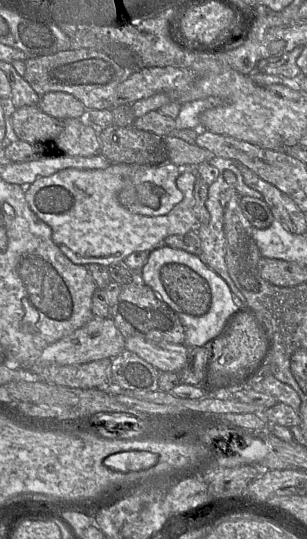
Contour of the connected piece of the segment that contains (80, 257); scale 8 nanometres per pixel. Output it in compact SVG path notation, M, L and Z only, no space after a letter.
M111 164L106 169L80 170L69 168L51 176L42 177L33 182L25 192L25 199L31 210L52 230L52 240L62 253L74 264L89 265L111 264L123 262L133 252L151 251L164 244L166 237L185 234L198 229L201 224L194 213L194 187L196 173L187 171L177 179L177 187L184 194L183 200L168 214L161 216L143 216L134 214L119 202L119 192L131 180L131 166L127 164Z

